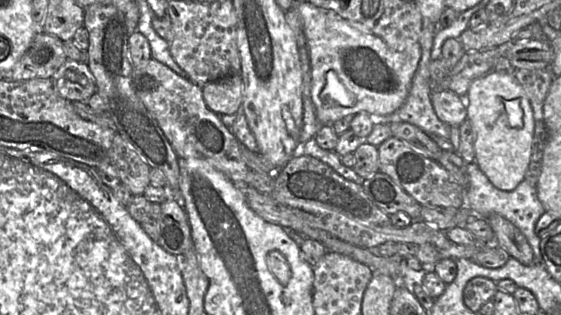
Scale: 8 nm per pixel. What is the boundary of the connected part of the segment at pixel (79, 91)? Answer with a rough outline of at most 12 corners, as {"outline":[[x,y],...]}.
{"outline":[[67,60],[52,81],[58,95],[87,103],[96,93],[87,63]]}

